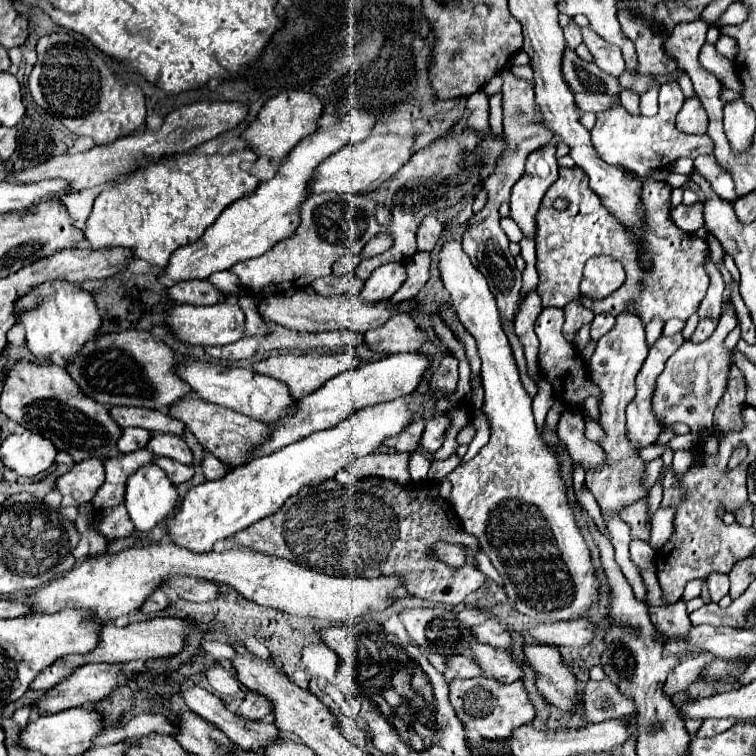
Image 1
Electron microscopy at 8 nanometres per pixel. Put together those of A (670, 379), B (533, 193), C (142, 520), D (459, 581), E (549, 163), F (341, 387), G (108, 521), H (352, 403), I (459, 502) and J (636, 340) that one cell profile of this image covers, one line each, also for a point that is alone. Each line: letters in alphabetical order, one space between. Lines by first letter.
A
B E
C
D
F H
G
I
J

